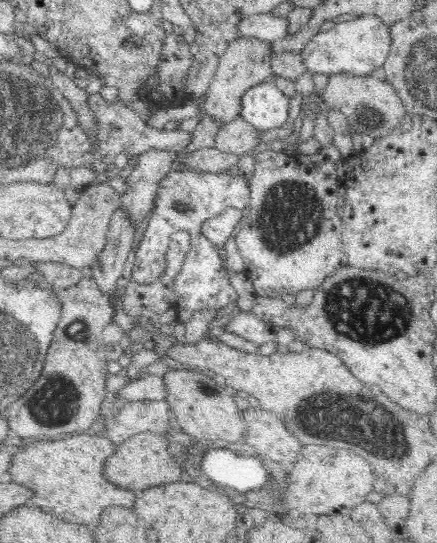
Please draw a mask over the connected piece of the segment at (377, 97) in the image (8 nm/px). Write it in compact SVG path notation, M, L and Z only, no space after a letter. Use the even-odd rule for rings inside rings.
M382 66L371 70L369 74L329 74L329 81L320 92L326 107L337 110L347 117L353 146L360 154L369 148L377 137L388 135L402 121L407 121L409 115L401 98L391 84L386 81L386 72Z

